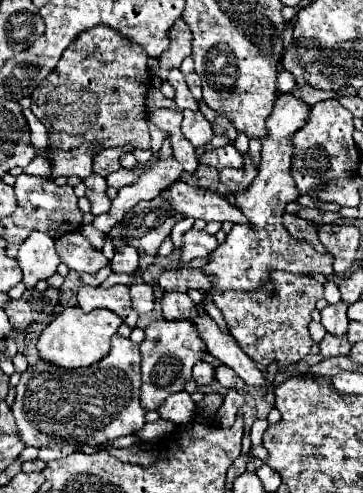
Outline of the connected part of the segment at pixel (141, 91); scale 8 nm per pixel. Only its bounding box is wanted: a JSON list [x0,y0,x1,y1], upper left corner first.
[31,26,151,152]

